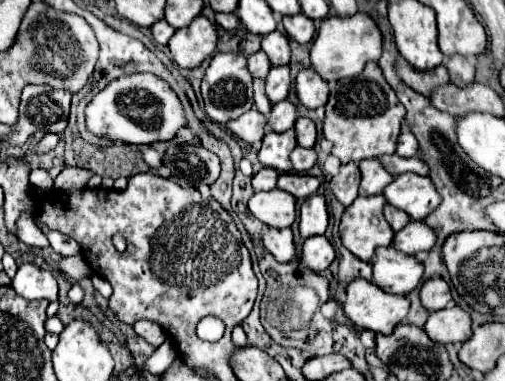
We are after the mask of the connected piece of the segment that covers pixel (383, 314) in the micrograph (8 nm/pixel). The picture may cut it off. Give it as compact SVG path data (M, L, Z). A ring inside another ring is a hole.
M355 279L347 287L343 309L353 325L389 335L407 317L409 305L403 295L391 295L371 281Z

